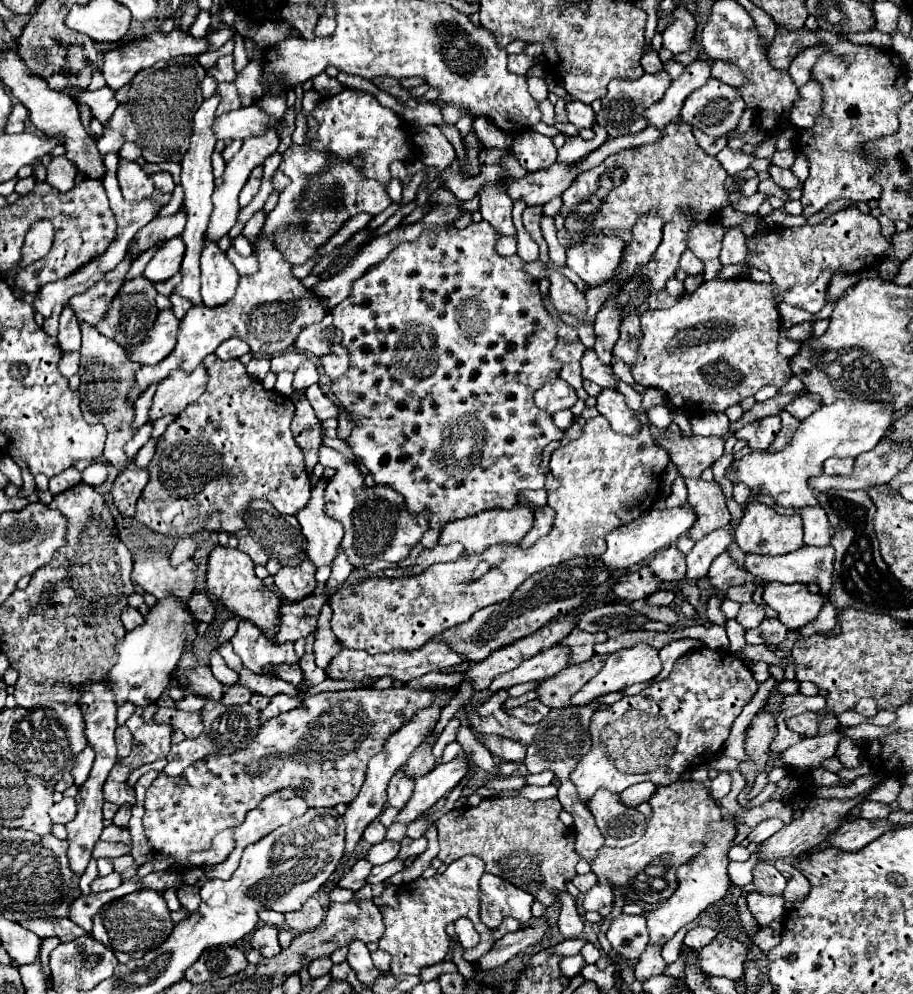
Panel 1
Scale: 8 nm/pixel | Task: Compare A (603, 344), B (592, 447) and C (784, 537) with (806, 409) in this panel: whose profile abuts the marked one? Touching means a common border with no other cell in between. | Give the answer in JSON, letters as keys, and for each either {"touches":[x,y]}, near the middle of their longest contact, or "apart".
{"A":"apart","B":"apart","C":"apart"}

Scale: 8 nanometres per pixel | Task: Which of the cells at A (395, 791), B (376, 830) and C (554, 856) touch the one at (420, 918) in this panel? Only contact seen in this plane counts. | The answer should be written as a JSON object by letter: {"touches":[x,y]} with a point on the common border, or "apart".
{"A":"apart","B":"apart","C":{"touches":[469,855]}}

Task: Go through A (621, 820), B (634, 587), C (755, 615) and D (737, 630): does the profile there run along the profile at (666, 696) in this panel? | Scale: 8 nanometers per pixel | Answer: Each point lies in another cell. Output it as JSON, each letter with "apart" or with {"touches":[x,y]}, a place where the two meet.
{"A":{"touches":[606,789]},"B":"apart","C":"apart","D":{"touches":[733,652]}}

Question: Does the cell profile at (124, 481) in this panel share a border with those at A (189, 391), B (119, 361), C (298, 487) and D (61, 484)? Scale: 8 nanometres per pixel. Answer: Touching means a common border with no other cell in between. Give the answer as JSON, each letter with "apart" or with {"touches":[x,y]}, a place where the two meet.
{"A":"apart","B":{"touches":[127,467]},"C":{"touches":[142,490]},"D":"apart"}

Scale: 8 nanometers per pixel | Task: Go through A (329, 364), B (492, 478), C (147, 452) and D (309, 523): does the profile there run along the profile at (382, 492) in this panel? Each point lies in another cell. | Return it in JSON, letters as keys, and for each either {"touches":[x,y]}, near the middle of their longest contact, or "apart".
{"A":"apart","B":{"touches":[406,502]},"C":"apart","D":{"touches":[331,517]}}

